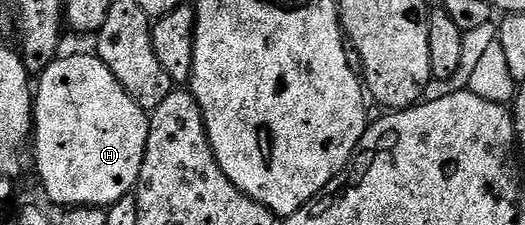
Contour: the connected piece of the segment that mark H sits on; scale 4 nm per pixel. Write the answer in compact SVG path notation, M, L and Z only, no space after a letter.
M95 54L89 55L68 55L57 57L52 60L51 65L45 71L39 72L37 82L34 87L34 106L32 108L32 121L34 124L34 143L36 139L36 171L40 174L40 183L44 186L44 191L56 203L61 203L61 208L69 207L103 207L105 209L112 206L121 199L123 195L129 194L135 188L140 170L144 164L144 154L146 153L146 141L148 140L149 112L142 110L118 85L118 77L110 73L110 69Z

